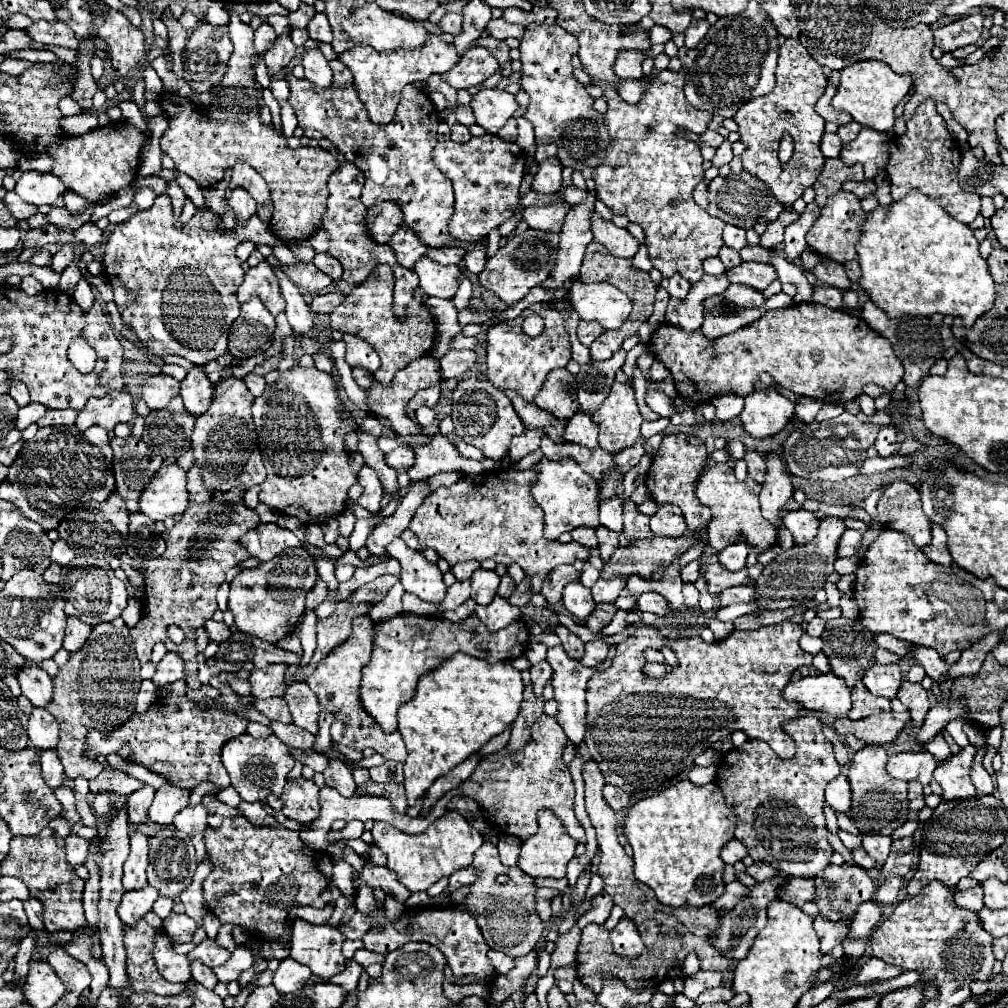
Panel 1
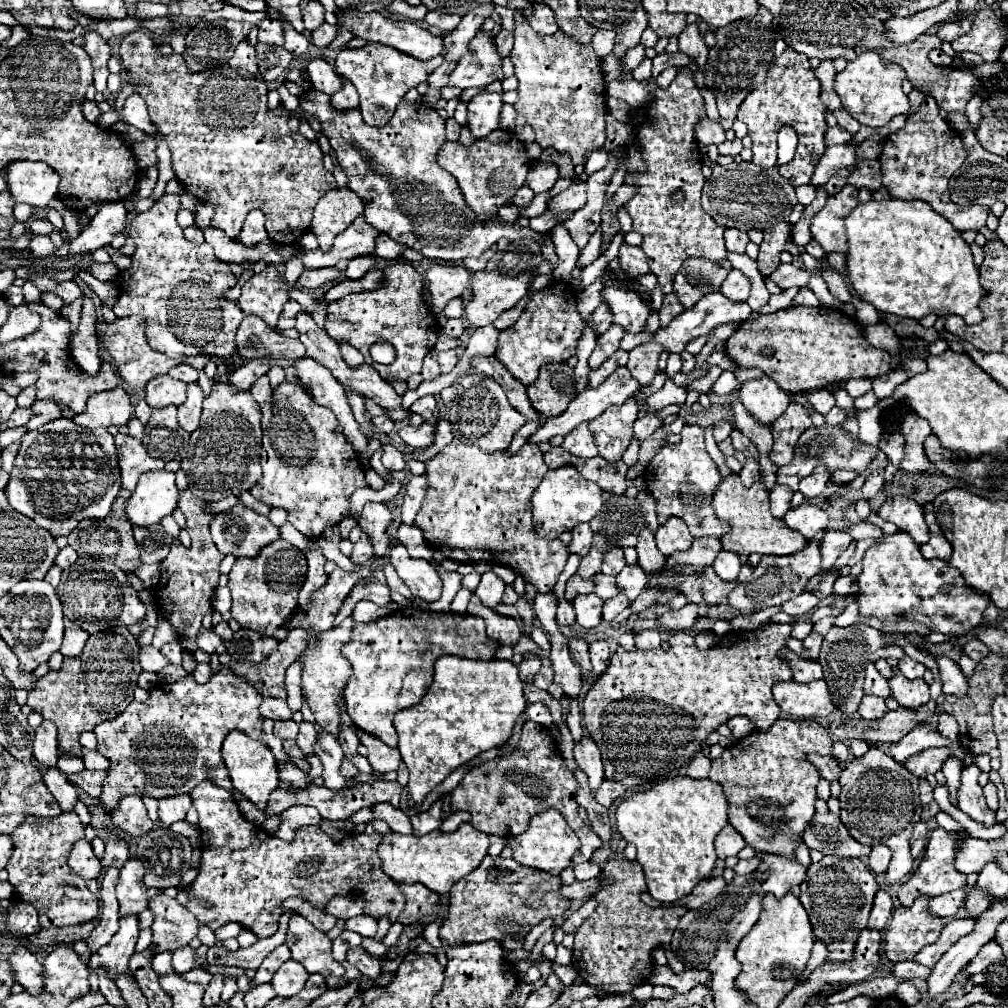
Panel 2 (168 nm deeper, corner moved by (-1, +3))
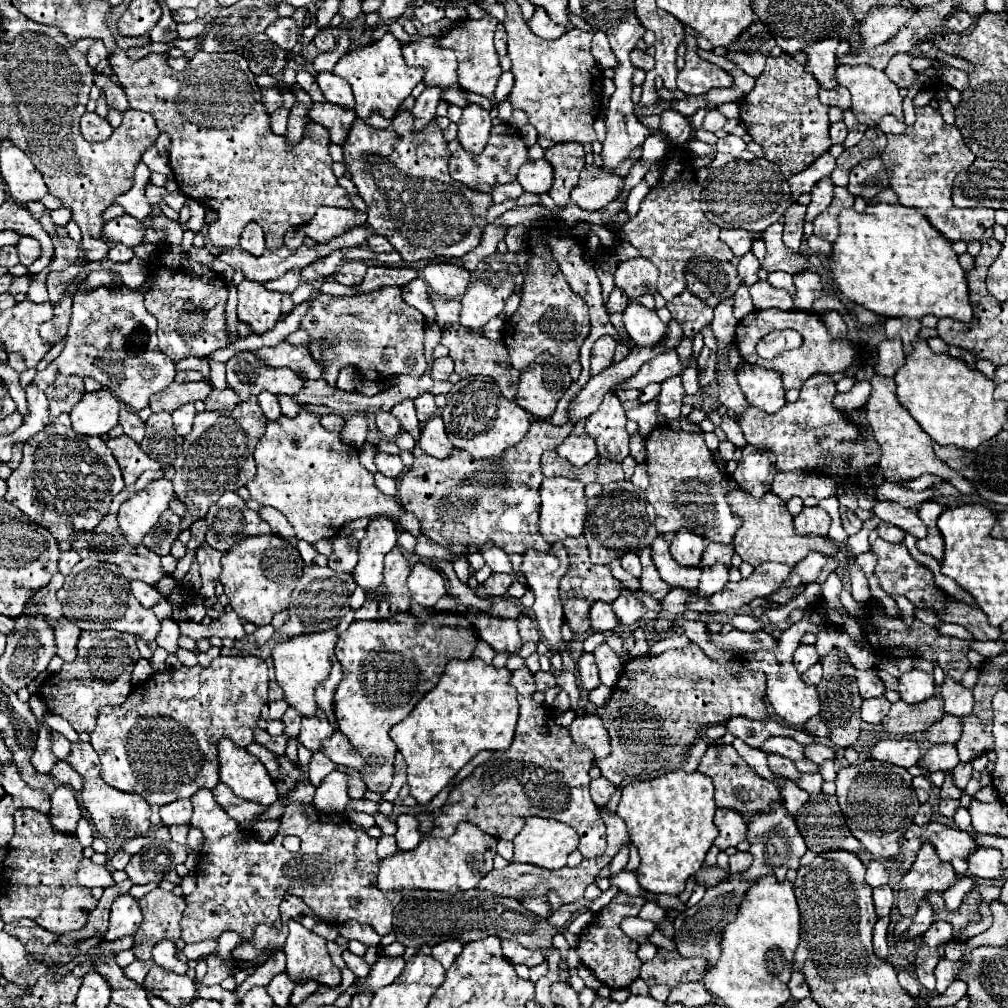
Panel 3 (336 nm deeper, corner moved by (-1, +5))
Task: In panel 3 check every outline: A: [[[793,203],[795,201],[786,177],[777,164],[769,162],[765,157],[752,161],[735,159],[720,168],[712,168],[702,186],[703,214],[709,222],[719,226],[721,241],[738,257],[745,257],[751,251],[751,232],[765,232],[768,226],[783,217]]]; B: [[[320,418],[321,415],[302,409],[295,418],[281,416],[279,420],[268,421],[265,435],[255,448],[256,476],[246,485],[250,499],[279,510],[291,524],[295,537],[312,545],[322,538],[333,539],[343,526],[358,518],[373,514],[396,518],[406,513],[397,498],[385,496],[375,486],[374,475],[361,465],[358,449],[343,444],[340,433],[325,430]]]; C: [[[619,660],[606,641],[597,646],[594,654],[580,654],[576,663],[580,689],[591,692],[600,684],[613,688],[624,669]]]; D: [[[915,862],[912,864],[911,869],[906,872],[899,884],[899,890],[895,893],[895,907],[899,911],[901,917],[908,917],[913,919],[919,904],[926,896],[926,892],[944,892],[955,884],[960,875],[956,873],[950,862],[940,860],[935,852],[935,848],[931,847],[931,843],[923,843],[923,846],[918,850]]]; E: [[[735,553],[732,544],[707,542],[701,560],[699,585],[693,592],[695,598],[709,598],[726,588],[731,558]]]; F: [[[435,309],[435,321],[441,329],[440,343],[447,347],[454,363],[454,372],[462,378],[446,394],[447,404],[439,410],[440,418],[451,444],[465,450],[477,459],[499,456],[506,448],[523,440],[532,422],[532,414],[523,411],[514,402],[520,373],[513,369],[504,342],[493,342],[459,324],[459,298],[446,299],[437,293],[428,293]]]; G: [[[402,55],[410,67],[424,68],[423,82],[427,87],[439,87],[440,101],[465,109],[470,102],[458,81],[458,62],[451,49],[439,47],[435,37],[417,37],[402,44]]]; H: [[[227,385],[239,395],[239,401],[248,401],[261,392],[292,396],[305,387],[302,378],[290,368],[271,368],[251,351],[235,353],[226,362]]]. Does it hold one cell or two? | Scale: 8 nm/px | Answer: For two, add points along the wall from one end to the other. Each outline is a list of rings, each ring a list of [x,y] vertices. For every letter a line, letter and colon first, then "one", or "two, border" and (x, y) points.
A: two, border (720, 229), (734, 227), (747, 229), (750, 232)
B: one
C: two, border (592, 654), (597, 669), (601, 683)
D: one
E: two, border (701, 567), (715, 562), (722, 563), (728, 567)
F: two, border (462, 379), (468, 375), (491, 379), (498, 386), (499, 390), (508, 399), (513, 401)
G: one
H: one

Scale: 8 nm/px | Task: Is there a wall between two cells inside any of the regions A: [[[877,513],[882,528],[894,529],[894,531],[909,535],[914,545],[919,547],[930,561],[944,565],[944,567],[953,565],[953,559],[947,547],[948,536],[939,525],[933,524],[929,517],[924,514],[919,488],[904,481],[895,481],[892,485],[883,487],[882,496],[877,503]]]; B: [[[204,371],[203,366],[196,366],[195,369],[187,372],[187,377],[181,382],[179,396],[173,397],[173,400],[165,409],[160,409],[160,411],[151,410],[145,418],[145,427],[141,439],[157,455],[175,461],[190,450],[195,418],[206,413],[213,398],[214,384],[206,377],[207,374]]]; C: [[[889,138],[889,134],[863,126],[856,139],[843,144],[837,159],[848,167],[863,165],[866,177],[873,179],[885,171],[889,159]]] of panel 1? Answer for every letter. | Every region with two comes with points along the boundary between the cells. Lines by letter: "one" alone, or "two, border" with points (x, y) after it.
A: two, border (932, 523), (930, 526), (930, 541), (921, 550)
B: two, border (178, 396), (182, 400), (183, 408), (194, 418)
C: one

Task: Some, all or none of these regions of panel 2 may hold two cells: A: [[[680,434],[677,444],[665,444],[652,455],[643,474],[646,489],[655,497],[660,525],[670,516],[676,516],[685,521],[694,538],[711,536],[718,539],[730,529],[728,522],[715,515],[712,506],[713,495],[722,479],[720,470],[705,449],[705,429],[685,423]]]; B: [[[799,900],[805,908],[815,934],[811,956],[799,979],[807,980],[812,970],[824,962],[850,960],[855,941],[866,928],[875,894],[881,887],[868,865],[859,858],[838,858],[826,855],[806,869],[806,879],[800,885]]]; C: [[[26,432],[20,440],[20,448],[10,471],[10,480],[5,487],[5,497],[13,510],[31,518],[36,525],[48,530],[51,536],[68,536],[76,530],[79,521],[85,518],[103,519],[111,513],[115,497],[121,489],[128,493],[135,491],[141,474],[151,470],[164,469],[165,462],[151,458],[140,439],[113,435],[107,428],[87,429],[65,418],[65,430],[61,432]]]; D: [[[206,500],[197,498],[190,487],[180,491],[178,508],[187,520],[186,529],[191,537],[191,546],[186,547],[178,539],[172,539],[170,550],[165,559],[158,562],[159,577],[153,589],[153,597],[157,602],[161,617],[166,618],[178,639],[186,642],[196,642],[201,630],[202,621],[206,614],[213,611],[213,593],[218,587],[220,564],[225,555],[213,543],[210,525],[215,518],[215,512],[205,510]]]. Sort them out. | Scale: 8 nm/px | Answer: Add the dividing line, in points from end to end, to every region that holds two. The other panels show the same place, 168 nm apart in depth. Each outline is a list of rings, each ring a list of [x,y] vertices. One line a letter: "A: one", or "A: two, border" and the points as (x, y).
A: one
B: two, border (816, 940), (821, 939), (826, 944), (828, 950), (827, 960)
C: two, border (114, 437), (113, 442), (116, 449), (122, 488)
D: one

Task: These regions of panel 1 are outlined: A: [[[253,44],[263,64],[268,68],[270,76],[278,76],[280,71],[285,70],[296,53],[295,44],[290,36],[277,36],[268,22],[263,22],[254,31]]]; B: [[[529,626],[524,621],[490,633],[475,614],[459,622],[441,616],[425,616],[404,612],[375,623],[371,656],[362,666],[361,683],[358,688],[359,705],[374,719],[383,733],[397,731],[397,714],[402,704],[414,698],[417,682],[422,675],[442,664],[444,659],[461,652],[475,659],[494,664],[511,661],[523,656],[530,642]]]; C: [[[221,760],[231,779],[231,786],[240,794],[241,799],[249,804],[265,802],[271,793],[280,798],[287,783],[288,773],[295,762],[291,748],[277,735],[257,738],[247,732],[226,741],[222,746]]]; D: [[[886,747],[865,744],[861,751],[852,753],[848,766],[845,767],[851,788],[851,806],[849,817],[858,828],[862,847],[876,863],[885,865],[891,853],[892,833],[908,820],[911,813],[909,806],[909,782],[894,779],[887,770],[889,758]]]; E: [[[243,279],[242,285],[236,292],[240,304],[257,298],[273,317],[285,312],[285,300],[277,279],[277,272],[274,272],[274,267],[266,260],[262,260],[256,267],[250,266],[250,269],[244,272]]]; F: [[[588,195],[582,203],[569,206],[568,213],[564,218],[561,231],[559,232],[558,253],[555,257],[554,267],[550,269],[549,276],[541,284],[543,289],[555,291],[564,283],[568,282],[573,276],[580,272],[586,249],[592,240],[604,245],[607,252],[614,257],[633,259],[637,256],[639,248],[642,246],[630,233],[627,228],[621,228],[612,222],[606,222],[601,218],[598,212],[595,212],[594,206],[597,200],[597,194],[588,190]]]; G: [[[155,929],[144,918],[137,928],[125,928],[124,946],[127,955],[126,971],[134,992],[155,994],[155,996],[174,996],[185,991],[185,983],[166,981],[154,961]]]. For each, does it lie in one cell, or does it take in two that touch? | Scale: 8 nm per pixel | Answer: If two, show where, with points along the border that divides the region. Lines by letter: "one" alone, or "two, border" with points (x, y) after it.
A: two, border (277, 36), (273, 44), (260, 56)
B: one
C: one
D: two, border (861, 836), (863, 834), (876, 833), (891, 838)
E: one
F: two, border (594, 211), (592, 213), (593, 239)
G: one

